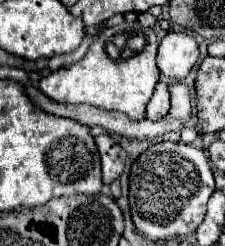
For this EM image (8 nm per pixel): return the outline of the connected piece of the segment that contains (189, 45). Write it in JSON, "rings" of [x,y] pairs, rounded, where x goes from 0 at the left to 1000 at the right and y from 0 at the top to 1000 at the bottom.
{"rings":[[[747,126],[711,183],[693,264],[756,321],[818,321],[880,248],[880,183],[836,134]]]}

